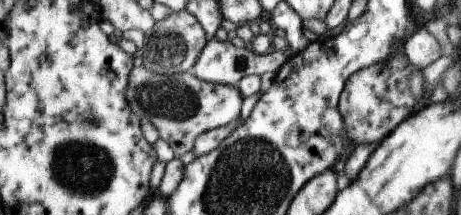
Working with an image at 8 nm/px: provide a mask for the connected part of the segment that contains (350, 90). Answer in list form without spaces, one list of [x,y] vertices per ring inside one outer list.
[[[403,50],[392,53],[386,61],[364,67],[347,79],[339,97],[344,131],[356,146],[367,143],[378,145],[404,119],[413,114],[416,104],[424,97],[426,89],[422,69],[412,65]]]

